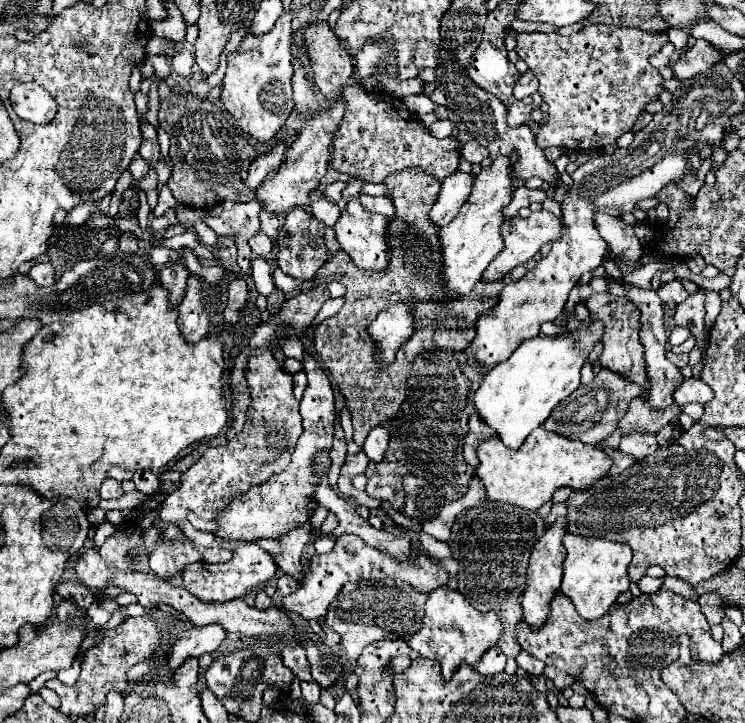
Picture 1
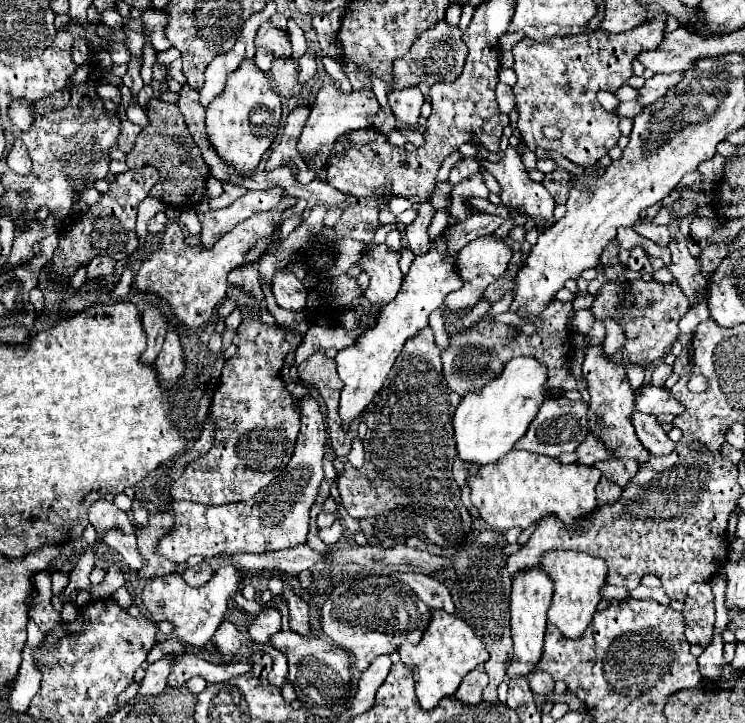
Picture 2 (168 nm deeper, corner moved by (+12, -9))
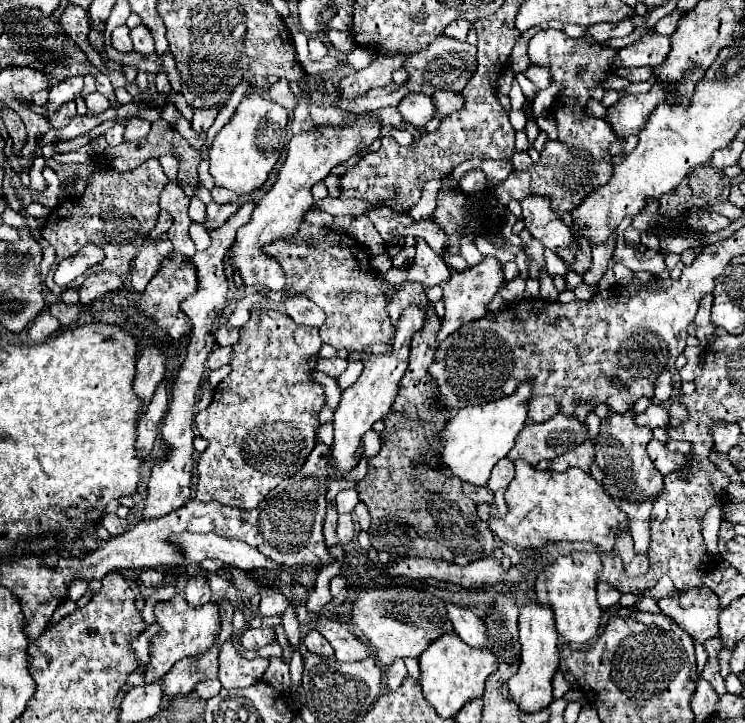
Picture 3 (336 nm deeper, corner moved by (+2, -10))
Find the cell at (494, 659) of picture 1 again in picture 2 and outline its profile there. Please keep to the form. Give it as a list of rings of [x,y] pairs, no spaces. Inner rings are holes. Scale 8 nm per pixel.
[[[478,665],[474,671],[470,671],[462,685],[456,691],[456,699],[462,699],[464,703],[476,705],[482,701],[482,689],[488,685],[488,673],[484,669],[484,665]]]

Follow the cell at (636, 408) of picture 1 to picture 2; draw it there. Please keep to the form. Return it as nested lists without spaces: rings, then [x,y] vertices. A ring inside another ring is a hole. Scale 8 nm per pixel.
[[[588,435],[580,447],[576,449],[578,453],[578,463],[584,463],[584,465],[594,465],[596,461],[604,461],[604,459],[612,459],[614,453],[608,451],[606,445],[602,445],[602,441],[594,435]]]

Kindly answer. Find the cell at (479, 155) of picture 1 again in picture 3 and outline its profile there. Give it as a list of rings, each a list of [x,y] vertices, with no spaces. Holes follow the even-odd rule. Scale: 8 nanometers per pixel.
[[[474,168],[470,172],[466,172],[460,178],[460,190],[466,194],[474,194],[474,192],[482,192],[486,188],[486,174],[480,168]]]

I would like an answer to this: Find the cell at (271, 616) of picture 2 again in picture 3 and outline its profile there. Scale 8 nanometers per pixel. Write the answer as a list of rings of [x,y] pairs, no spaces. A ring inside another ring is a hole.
[[[248,628],[240,636],[240,644],[246,650],[258,650],[270,642],[274,642],[274,630],[268,628]]]

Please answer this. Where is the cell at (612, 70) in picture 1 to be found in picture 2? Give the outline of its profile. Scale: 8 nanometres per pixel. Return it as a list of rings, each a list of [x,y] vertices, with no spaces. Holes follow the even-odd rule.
[[[658,15],[624,33],[608,33],[598,29],[592,33],[554,37],[546,43],[536,43],[528,37],[516,43],[512,49],[514,71],[518,75],[514,95],[520,111],[518,129],[526,147],[530,151],[536,151],[538,147],[558,151],[582,167],[590,167],[600,157],[608,155],[608,151],[620,139],[618,115],[602,109],[596,101],[596,93],[600,89],[616,93],[628,83],[636,55],[652,51],[656,45],[660,45],[664,37],[664,21],[666,15]],[[550,125],[560,131],[560,139],[548,139],[544,135],[542,129]]]

